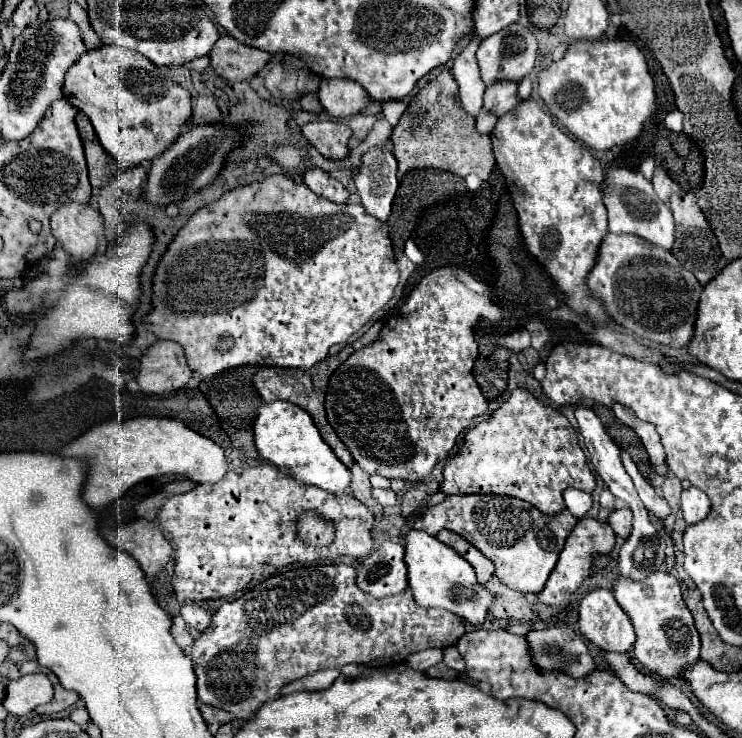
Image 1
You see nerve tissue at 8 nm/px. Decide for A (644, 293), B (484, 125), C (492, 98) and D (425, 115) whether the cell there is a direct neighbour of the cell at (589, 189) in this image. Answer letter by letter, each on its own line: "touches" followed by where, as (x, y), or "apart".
A: touches (588, 275)
B: touches (494, 126)
C: touches (510, 111)
D: touches (492, 151)

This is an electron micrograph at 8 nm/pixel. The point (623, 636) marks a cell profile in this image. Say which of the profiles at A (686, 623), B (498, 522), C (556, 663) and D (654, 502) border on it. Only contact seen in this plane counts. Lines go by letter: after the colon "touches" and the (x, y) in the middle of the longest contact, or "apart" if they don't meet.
A: touches (628, 618)
B: apart
C: touches (581, 635)
D: apart

